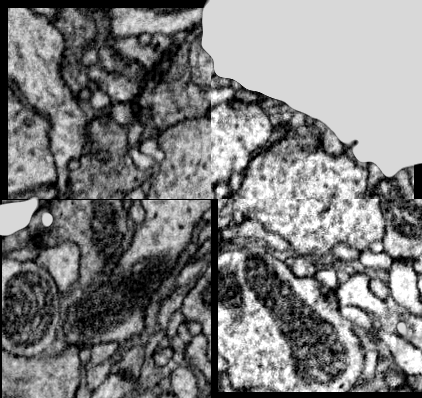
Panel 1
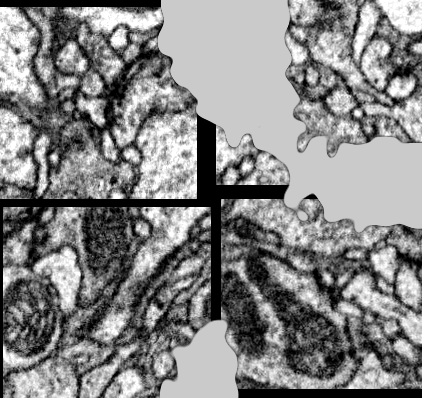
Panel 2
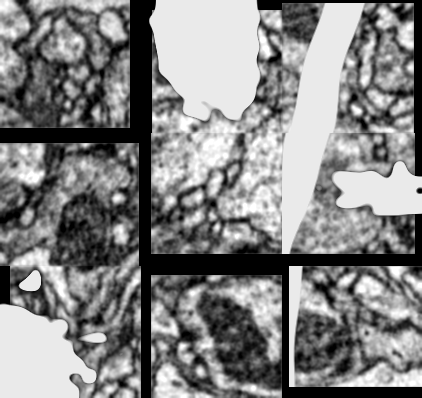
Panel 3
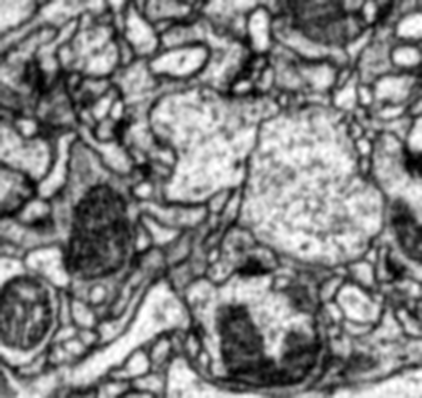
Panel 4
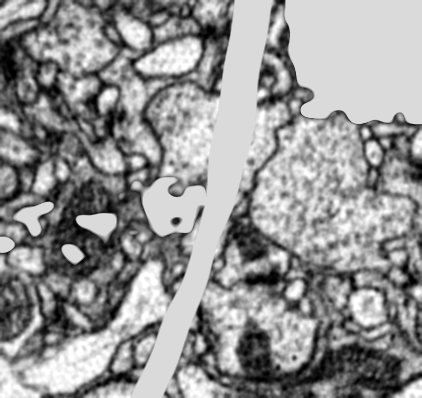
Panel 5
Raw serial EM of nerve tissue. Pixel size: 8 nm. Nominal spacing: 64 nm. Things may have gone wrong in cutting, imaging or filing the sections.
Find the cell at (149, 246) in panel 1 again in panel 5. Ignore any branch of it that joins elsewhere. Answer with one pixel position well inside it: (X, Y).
(198, 130)

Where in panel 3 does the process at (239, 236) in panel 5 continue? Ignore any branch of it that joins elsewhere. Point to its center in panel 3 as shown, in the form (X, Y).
(238, 235)

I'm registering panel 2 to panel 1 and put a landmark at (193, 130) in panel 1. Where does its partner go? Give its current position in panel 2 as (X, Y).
(172, 130)

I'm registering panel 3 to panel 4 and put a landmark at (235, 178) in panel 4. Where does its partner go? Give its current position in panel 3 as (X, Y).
(226, 162)

